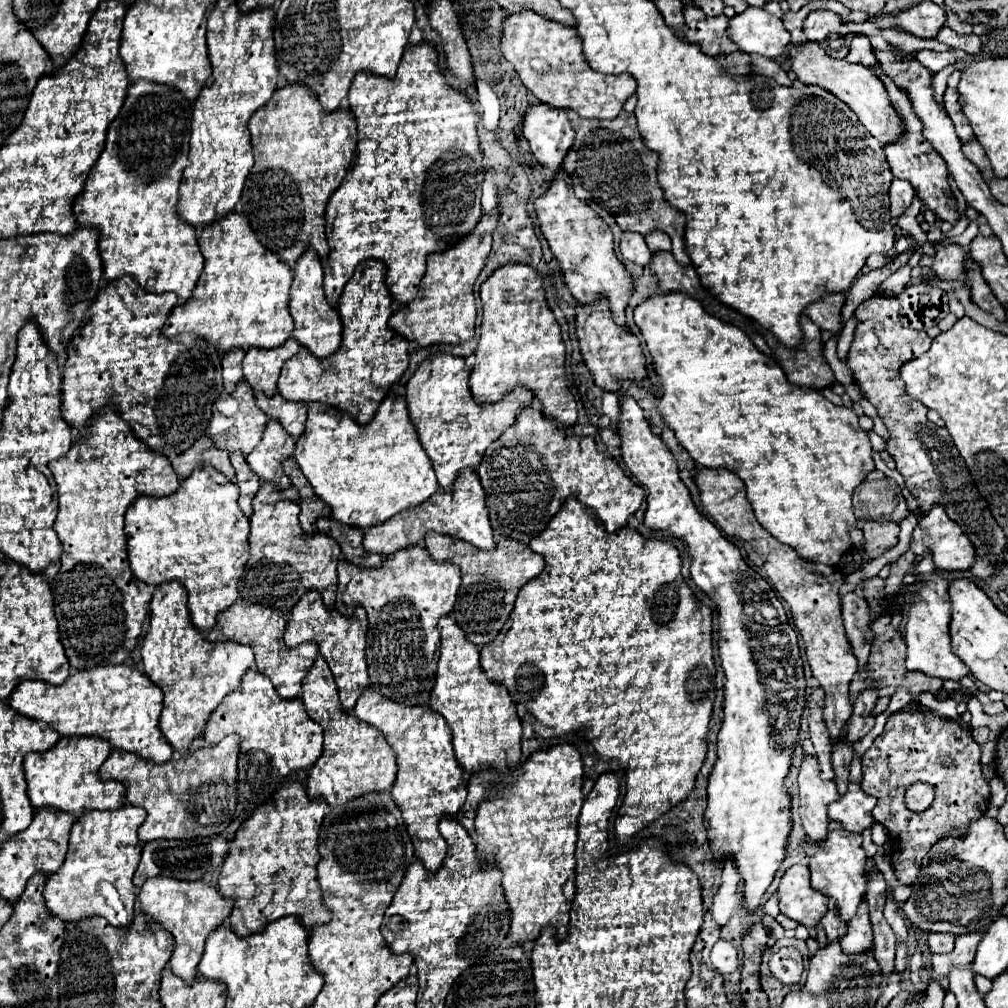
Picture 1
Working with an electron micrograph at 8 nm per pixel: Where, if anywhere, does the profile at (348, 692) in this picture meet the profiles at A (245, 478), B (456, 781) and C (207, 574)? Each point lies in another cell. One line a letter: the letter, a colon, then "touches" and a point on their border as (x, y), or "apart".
A: apart
B: touches (358, 697)
C: apart

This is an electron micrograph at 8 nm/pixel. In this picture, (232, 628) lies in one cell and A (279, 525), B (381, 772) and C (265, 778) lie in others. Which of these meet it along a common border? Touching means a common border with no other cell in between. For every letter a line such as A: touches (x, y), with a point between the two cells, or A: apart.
A: touches (264, 605)
B: touches (305, 675)
C: touches (273, 686)

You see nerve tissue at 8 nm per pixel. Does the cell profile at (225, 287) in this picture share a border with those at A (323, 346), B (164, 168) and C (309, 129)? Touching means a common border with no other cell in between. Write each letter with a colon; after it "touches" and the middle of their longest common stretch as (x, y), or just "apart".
A: touches (288, 303)
B: touches (201, 270)
C: touches (261, 242)

